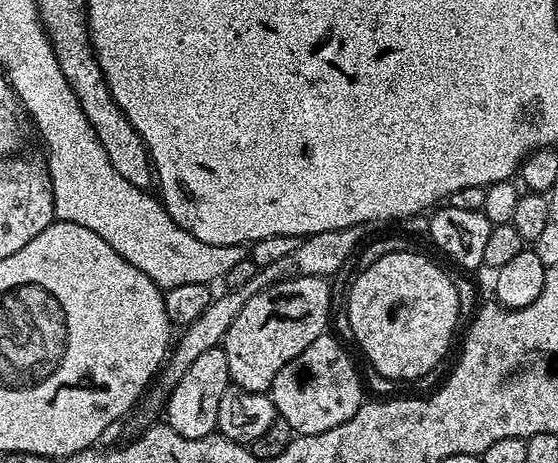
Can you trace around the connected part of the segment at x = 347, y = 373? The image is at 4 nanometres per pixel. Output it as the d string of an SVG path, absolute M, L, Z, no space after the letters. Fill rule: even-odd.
M327 333L316 337L300 357L288 361L272 381L269 396L277 418L288 421L298 435L319 435L336 425L344 425L364 402L362 383L350 355Z

